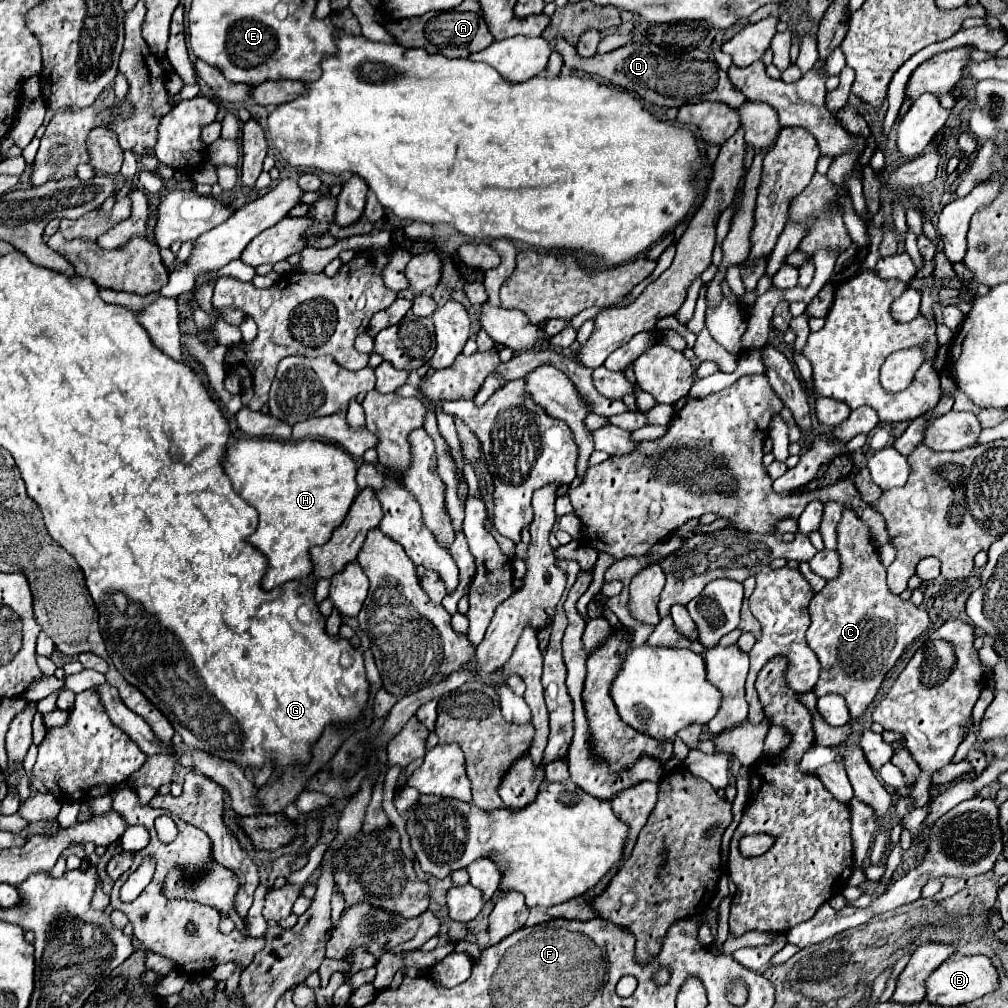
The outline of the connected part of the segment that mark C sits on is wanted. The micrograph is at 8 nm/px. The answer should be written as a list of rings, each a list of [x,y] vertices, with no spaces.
[[[844,506],[838,524],[838,556],[840,576],[828,580],[810,602],[808,612],[812,624],[806,632],[806,642],[822,664],[820,680],[814,686],[816,696],[830,692],[844,696],[850,716],[856,720],[876,698],[886,672],[930,622],[924,608],[918,608],[910,600],[902,600],[888,590],[886,566],[880,562],[870,528],[848,506]]]

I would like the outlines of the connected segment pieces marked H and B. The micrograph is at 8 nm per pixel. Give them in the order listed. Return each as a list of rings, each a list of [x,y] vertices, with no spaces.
[[[240,438],[232,440],[228,446],[224,470],[236,494],[240,496],[242,490],[242,498],[248,504],[252,504],[260,516],[260,524],[256,532],[248,538],[248,542],[268,558],[268,572],[262,578],[262,588],[272,590],[284,582],[308,578],[314,570],[314,564],[310,560],[310,548],[324,546],[330,540],[332,530],[342,524],[350,504],[358,494],[358,484],[356,484],[358,468],[352,456],[336,444],[326,444],[318,440],[278,442],[266,438]]]
[[[982,954],[962,956],[956,960],[946,960],[930,974],[930,978],[926,980],[926,988],[928,988],[926,1000],[932,1004],[942,1004],[942,1006],[958,1006],[958,1004],[966,1004],[994,992],[998,988],[998,982],[1000,982],[998,970],[988,956],[982,956]]]

